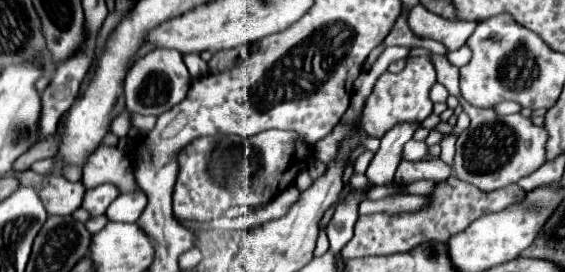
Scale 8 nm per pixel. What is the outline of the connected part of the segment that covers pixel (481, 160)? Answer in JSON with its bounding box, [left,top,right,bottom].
[410,48,546,192]

